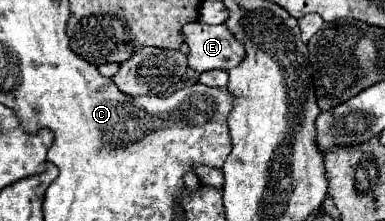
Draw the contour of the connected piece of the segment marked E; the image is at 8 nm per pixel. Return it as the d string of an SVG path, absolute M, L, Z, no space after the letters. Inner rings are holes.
M190 22L182 26L182 36L190 48L188 66L196 72L214 68L230 70L244 58L242 46L224 24L204 26L200 22Z

